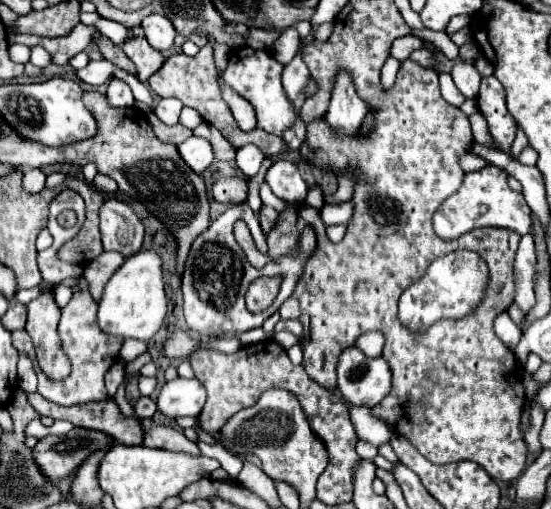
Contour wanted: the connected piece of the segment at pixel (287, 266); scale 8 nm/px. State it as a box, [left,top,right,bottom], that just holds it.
[184,204,316,334]

